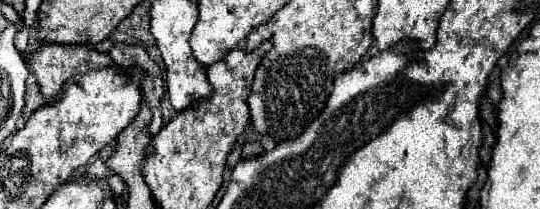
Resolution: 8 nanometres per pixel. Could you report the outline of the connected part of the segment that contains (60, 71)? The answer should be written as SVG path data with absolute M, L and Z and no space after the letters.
M44 43L36 51L28 53L28 69L36 75L36 83L40 87L40 93L46 99L52 99L58 95L62 85L74 77L76 73L86 73L90 69L102 69L114 65L114 61L106 53L98 53L86 45L60 45L60 43Z

